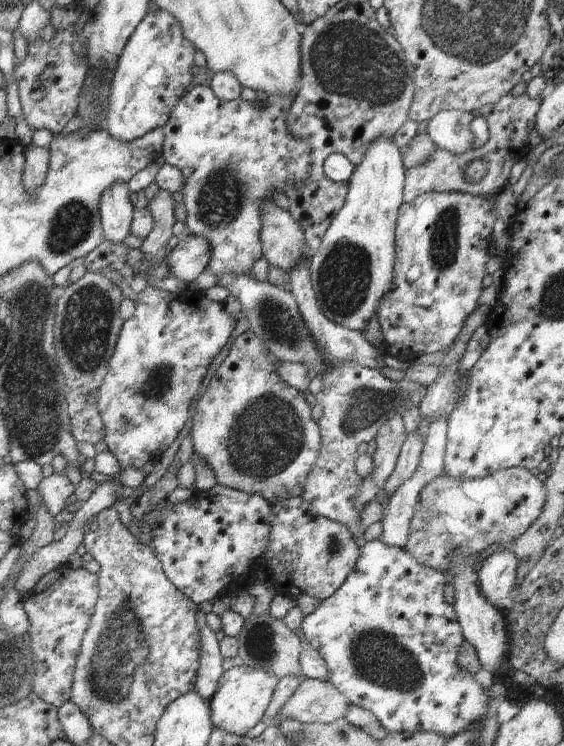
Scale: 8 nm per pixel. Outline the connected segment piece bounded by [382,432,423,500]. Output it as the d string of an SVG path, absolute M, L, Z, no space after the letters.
M416 432L406 436L395 469L382 486L388 500L392 495L396 494L395 490L399 486L406 484L407 480L410 480L412 475L416 474L415 470L418 468L423 453L422 440L420 440L419 434Z

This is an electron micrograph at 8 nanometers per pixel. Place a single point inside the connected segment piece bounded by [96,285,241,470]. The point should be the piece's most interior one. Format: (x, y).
(167, 349)

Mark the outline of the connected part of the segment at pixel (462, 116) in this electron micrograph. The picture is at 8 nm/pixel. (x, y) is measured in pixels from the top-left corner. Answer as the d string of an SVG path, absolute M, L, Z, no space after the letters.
M444 109L436 113L428 122L428 136L436 146L452 154L460 154L470 149L473 135L470 122L473 114L458 109Z

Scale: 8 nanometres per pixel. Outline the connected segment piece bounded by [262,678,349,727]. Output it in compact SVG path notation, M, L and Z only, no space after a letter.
M304 678L279 716L272 720L263 717L262 724L274 727L284 717L301 723L333 723L345 718L348 707L348 699L330 681Z

